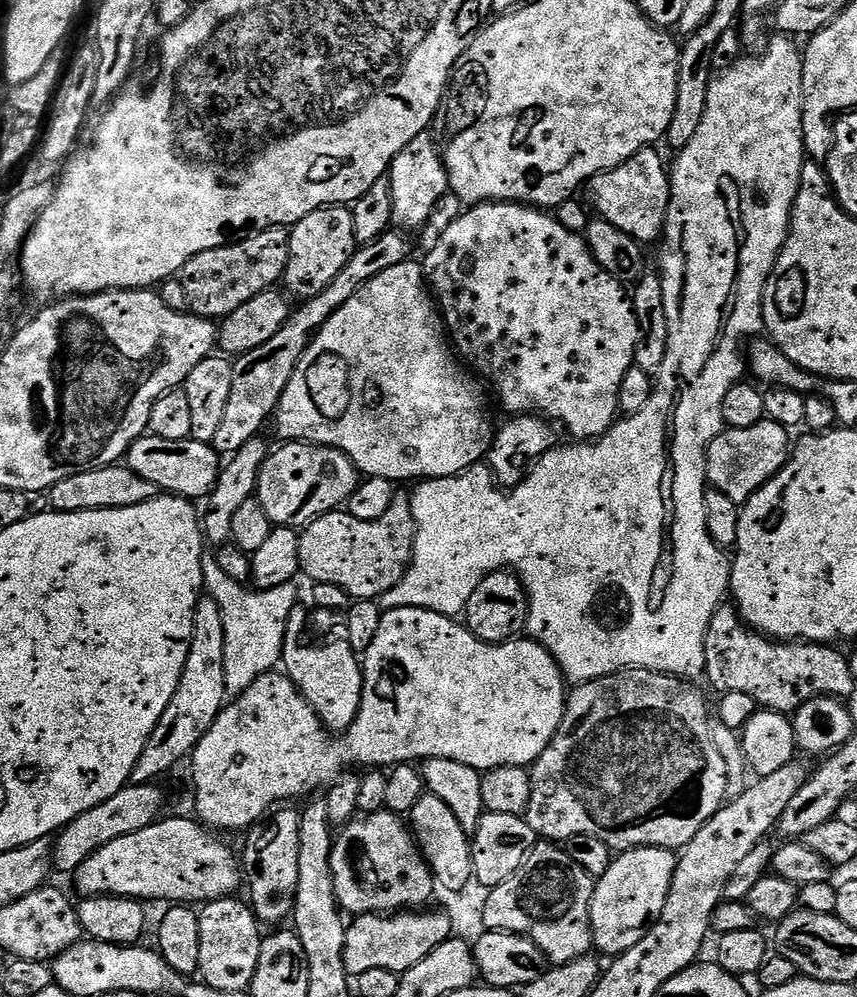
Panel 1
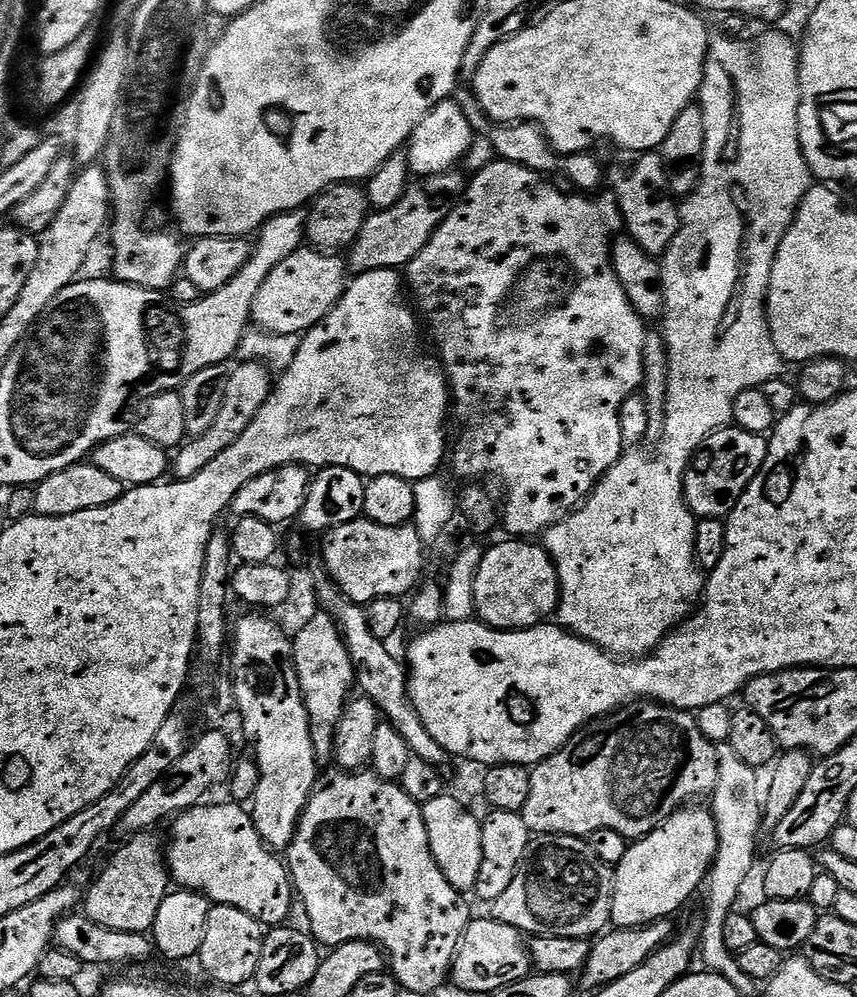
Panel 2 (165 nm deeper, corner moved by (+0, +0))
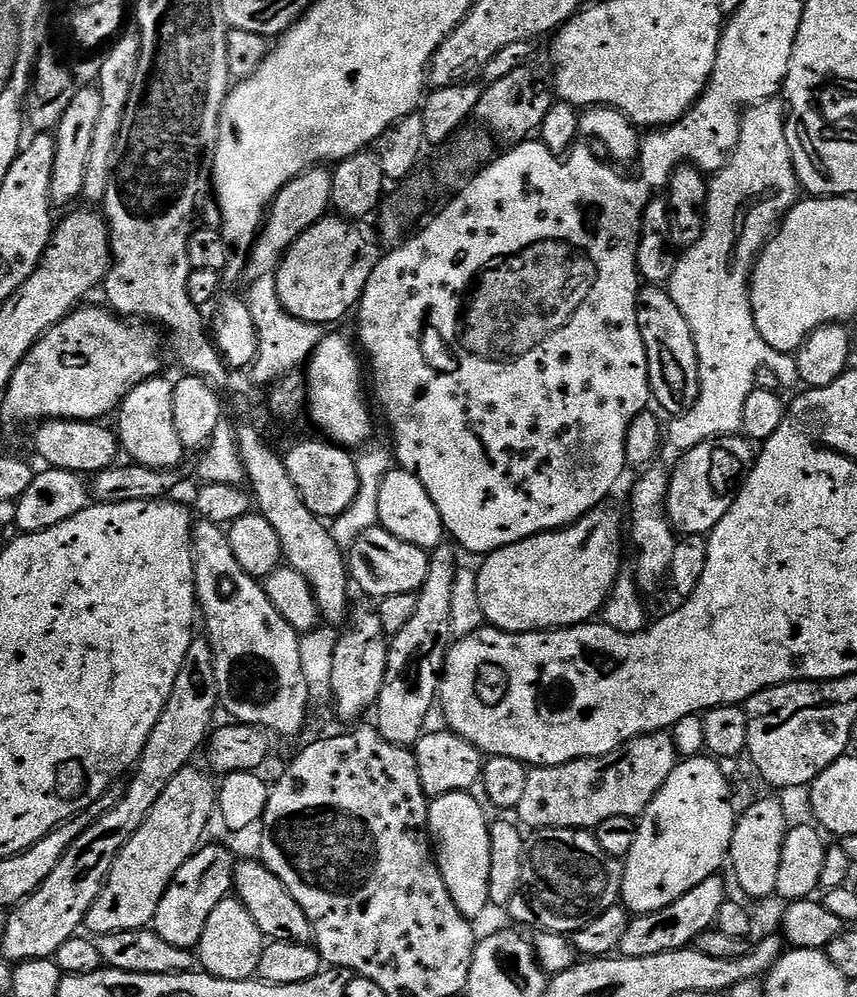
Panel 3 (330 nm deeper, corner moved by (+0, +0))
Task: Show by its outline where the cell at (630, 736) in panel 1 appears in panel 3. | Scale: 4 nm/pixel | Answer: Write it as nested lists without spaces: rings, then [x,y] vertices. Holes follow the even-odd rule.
[[[667,731],[648,732],[644,736],[636,736],[623,748],[605,756],[587,756],[549,768],[533,767],[526,778],[522,802],[514,812],[520,815],[519,823],[528,830],[594,830],[606,822],[606,818],[639,818],[656,797],[656,792],[662,790],[677,763],[676,747],[671,735]]]

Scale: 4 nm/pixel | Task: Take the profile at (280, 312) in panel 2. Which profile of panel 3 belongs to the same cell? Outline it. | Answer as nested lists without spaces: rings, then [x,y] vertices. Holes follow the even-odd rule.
[[[336,214],[325,216],[288,247],[283,260],[275,269],[278,298],[282,298],[282,306],[294,314],[294,318],[302,318],[302,322],[332,326],[328,324],[342,319],[351,308],[353,311],[359,305],[366,282],[370,282],[370,274],[374,274],[374,266],[380,261],[380,244],[382,245],[382,240],[377,229],[373,225],[371,228],[368,222],[349,220]]]

